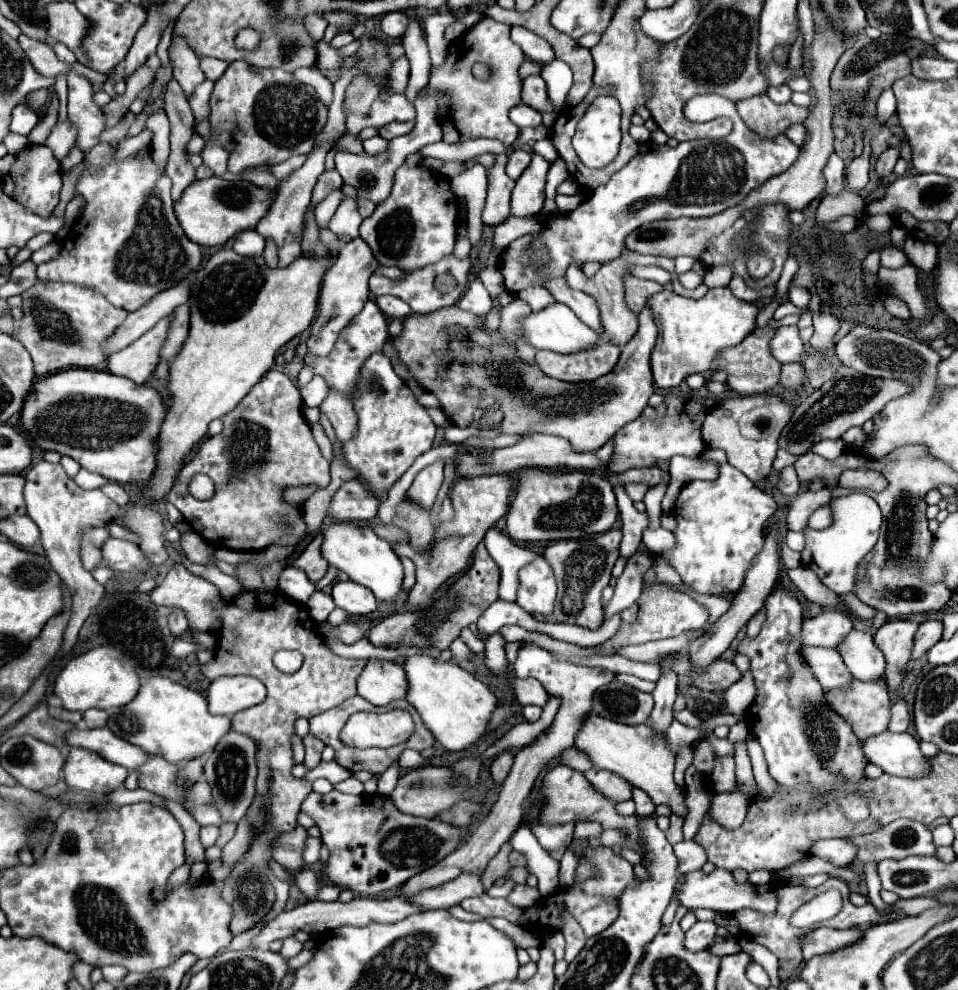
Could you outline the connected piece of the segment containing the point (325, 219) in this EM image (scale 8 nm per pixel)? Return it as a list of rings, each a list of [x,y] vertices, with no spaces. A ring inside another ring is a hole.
[[[342,189],[332,191],[323,201],[321,201],[315,208],[314,214],[317,225],[319,227],[327,227],[329,220],[340,205],[344,194]]]

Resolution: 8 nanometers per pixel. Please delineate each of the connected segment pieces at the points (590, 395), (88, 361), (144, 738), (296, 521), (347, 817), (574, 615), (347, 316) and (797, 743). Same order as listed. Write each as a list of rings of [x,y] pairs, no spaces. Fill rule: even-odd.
[[[445,307],[439,309],[431,315],[417,315],[411,313],[409,317],[403,317],[403,329],[399,335],[391,337],[391,343],[397,351],[397,357],[403,365],[407,365],[411,377],[417,381],[417,385],[423,391],[433,393],[439,403],[443,413],[447,415],[447,419],[455,425],[455,427],[469,427],[475,425],[477,429],[485,429],[477,425],[475,413],[479,411],[481,401],[487,401],[489,397],[493,397],[493,405],[495,409],[503,409],[503,419],[499,425],[491,427],[497,429],[499,433],[511,433],[511,435],[535,435],[535,433],[545,433],[545,435],[557,435],[557,437],[565,437],[573,451],[577,453],[593,453],[599,447],[603,447],[623,425],[635,421],[641,411],[647,405],[649,395],[655,391],[653,387],[653,377],[651,377],[651,365],[649,365],[649,355],[653,351],[653,345],[657,341],[657,327],[653,321],[653,313],[649,309],[643,309],[639,313],[639,331],[635,333],[635,337],[621,349],[621,357],[615,365],[613,371],[609,371],[607,375],[589,381],[589,383],[565,383],[559,379],[553,379],[549,375],[545,375],[537,365],[525,363],[519,353],[517,353],[517,345],[507,341],[497,329],[487,329],[485,321],[479,319],[477,315],[463,311],[459,307]],[[447,327],[461,327],[465,333],[455,333]],[[475,331],[483,331],[485,335],[491,337],[491,345],[479,345],[477,341],[473,341],[473,333]],[[467,387],[477,387],[479,395],[477,397],[469,397],[465,395]]]
[[[49,281],[47,285],[35,283],[21,297],[23,297],[23,313],[25,315],[21,319],[21,327],[19,327],[19,337],[17,339],[29,351],[29,355],[31,355],[31,359],[35,363],[35,375],[37,377],[45,377],[45,375],[51,375],[51,373],[67,369],[67,367],[87,367],[87,369],[93,369],[99,363],[107,361],[109,355],[103,353],[103,349],[101,349],[103,341],[107,341],[109,335],[113,335],[115,329],[127,317],[125,309],[113,307],[95,289],[77,287],[77,285],[71,285],[71,283],[55,283],[55,281]]]
[[[151,677],[141,685],[137,697],[121,709],[109,711],[107,727],[121,739],[145,749],[149,755],[161,755],[173,765],[183,765],[191,759],[201,759],[217,747],[217,741],[231,729],[231,719],[211,715],[201,693],[173,683],[167,677]]]
[[[269,371],[239,401],[239,405],[223,417],[223,431],[219,435],[205,439],[201,443],[199,453],[181,469],[179,481],[169,491],[167,501],[173,503],[181,511],[183,519],[187,519],[187,523],[215,548],[221,548],[217,547],[216,542],[220,537],[225,537],[225,547],[233,551],[265,551],[269,543],[289,547],[289,545],[297,545],[303,539],[307,531],[303,509],[299,505],[287,503],[283,499],[283,493],[291,485],[293,487],[313,485],[325,489],[329,485],[329,461],[321,455],[311,435],[311,427],[301,411],[303,411],[303,399],[299,395],[299,389],[293,385],[293,381],[281,371]],[[197,473],[209,475],[215,483],[215,495],[207,501],[197,501],[187,491],[191,477]],[[279,519],[287,519],[289,523],[293,523],[293,531],[279,531],[277,527]]]
[[[333,789],[327,795],[319,793],[309,793],[309,797],[303,801],[301,811],[313,817],[315,825],[321,831],[321,839],[327,845],[331,857],[327,861],[325,873],[327,877],[343,885],[341,889],[353,889],[355,893],[361,895],[383,895],[383,891],[395,891],[399,889],[407,879],[413,875],[433,867],[439,863],[443,857],[453,853],[461,843],[463,843],[463,831],[441,821],[425,819],[425,817],[415,817],[415,815],[403,815],[391,801],[389,797],[383,795],[345,795]]]
[[[607,531],[607,533],[599,533],[587,539],[587,543],[583,541],[555,541],[553,545],[549,545],[543,553],[545,561],[551,565],[555,579],[557,579],[557,605],[555,605],[555,617],[561,623],[573,623],[573,625],[581,625],[587,629],[599,629],[603,625],[603,603],[601,603],[601,591],[609,585],[611,581],[611,569],[613,563],[619,557],[619,541],[621,541],[621,531]]]
[[[361,237],[349,241],[339,251],[337,261],[325,273],[325,279],[323,279],[323,289],[321,289],[321,299],[319,299],[319,315],[317,315],[317,321],[313,323],[311,337],[307,339],[309,351],[313,351],[315,355],[327,355],[333,349],[339,331],[363,309],[365,301],[369,301],[367,281],[377,267],[379,267],[379,261],[373,257],[373,251],[369,249],[369,245],[365,245],[365,241],[361,241]]]
[[[775,587],[765,601],[765,609],[767,619],[763,623],[761,633],[757,637],[743,637],[737,645],[737,653],[743,653],[751,659],[751,673],[757,683],[757,697],[753,707],[749,707],[747,711],[747,725],[751,733],[757,737],[759,745],[763,747],[769,765],[769,775],[785,787],[795,787],[797,783],[809,781],[825,791],[829,791],[837,779],[861,779],[863,767],[867,765],[867,759],[861,751],[861,741],[853,735],[851,727],[829,709],[829,705],[823,699],[823,687],[813,679],[809,667],[799,657],[799,631],[803,617],[795,593],[787,587]]]

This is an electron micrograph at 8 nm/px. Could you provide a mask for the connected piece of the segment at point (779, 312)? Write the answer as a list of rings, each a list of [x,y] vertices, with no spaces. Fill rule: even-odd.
[[[783,303],[783,305],[779,305],[779,307],[775,309],[773,319],[783,319],[785,315],[803,315],[803,313],[805,313],[805,309],[797,309],[797,307],[791,305],[791,303]]]

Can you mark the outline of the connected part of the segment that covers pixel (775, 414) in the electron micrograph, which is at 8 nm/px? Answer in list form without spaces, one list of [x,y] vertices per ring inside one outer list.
[[[763,393],[733,397],[707,411],[701,433],[707,447],[723,449],[727,453],[727,463],[737,467],[741,473],[745,473],[745,477],[749,477],[749,481],[755,483],[755,471],[771,471],[771,459],[775,459],[779,433],[789,423],[791,415],[793,405],[775,395]]]

